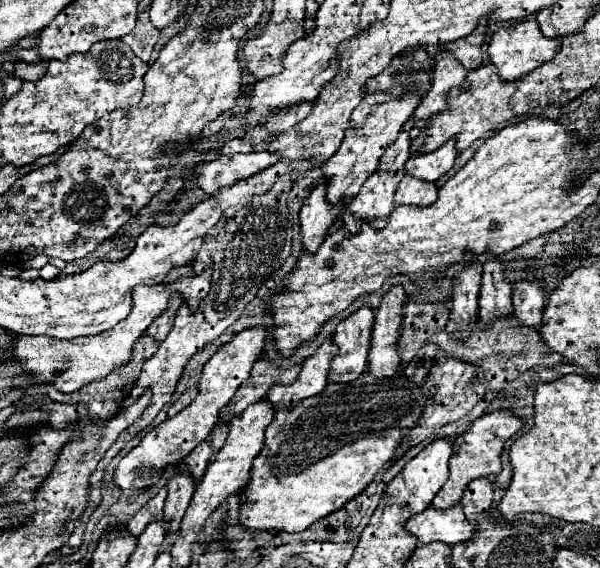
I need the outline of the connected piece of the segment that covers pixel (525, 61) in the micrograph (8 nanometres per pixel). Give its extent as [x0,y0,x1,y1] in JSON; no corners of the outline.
[488,21,560,81]

